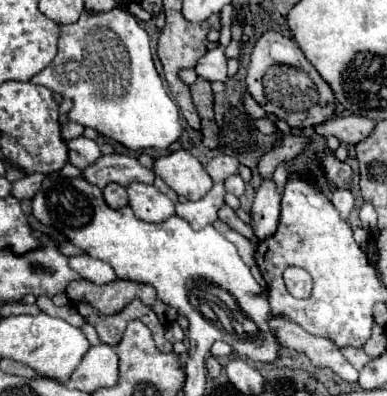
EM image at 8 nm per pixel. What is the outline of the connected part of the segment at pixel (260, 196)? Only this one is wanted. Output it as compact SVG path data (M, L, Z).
M271 178L261 180L251 210L251 226L259 240L265 240L275 234L279 224L279 210L281 210L281 194L277 192L275 182Z

